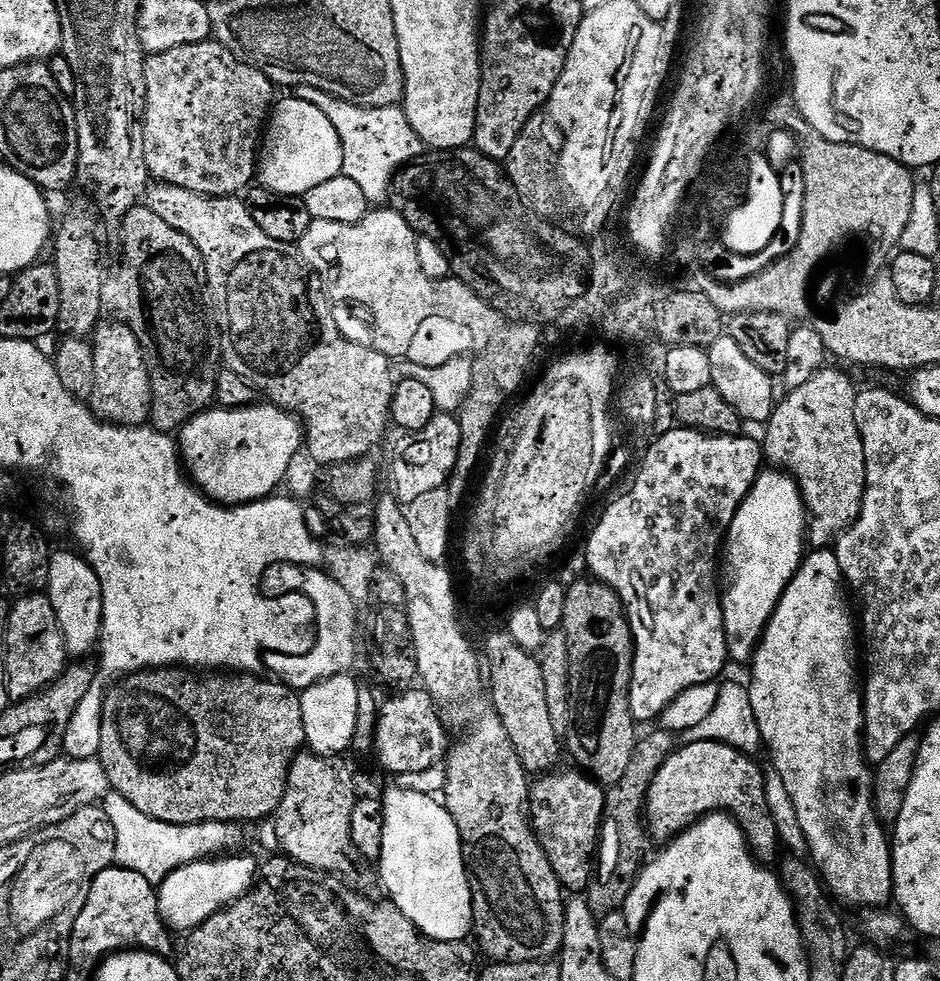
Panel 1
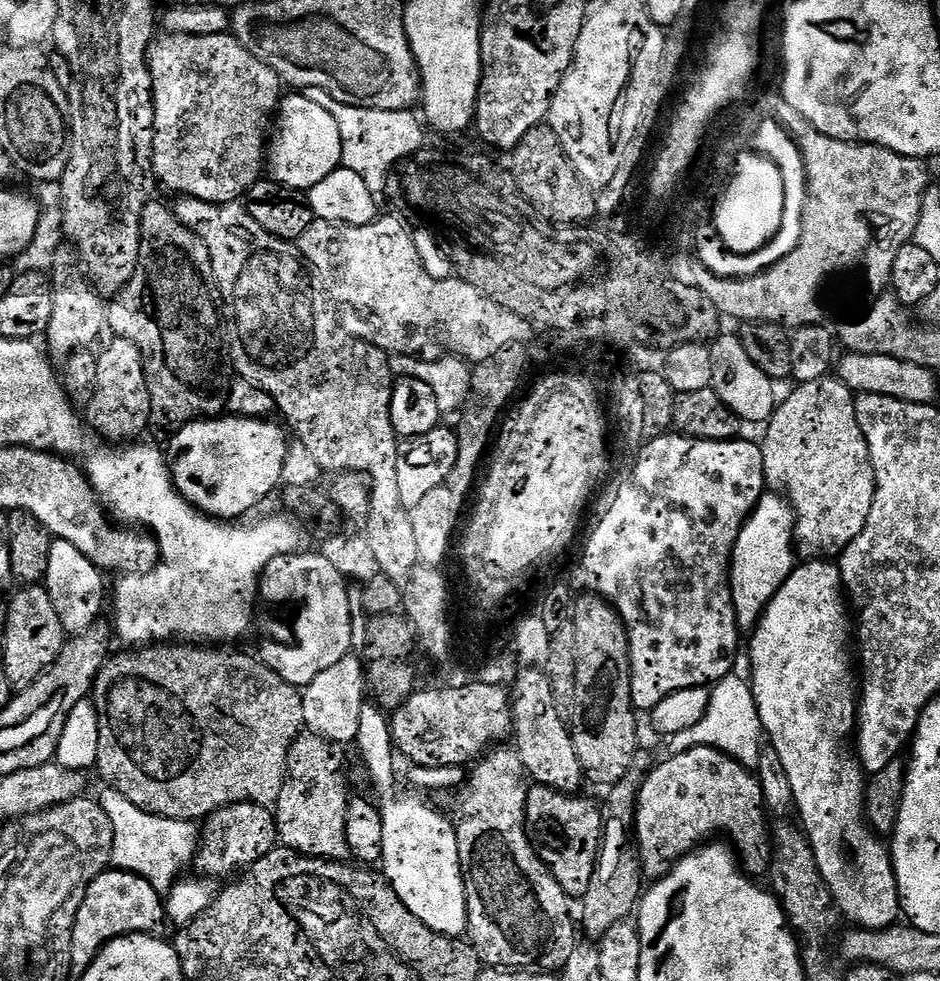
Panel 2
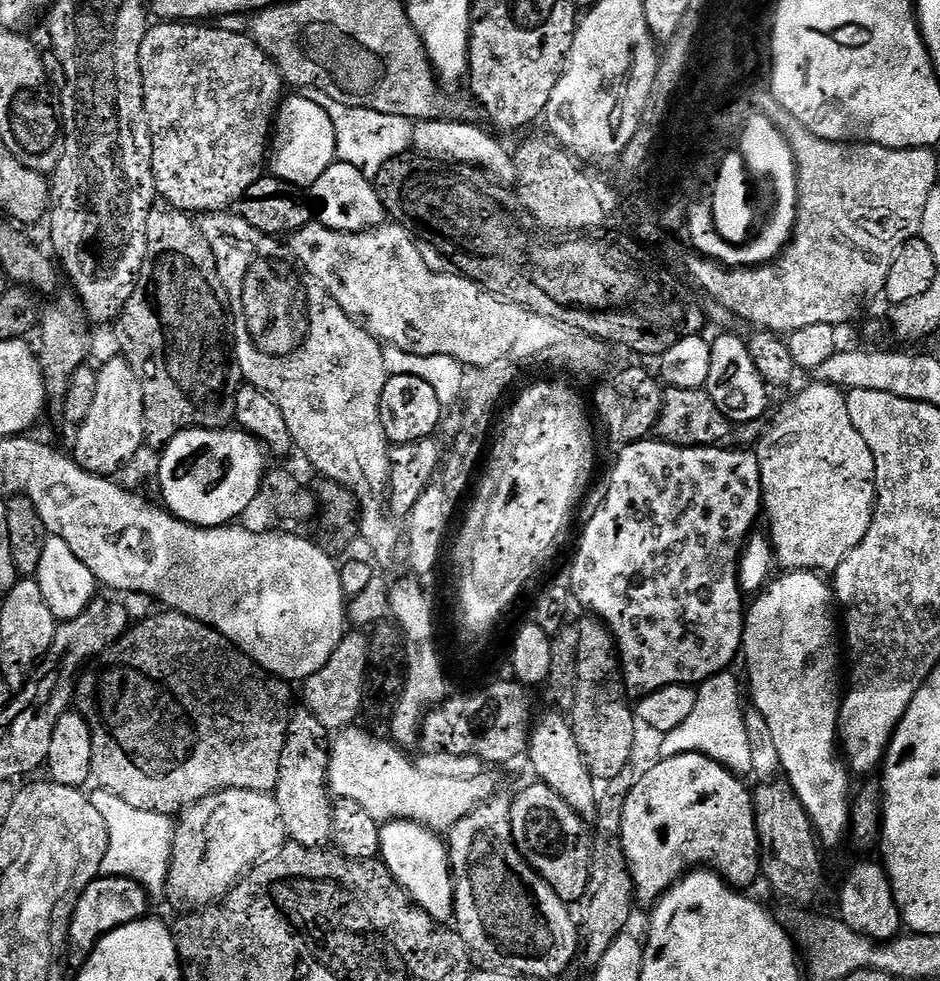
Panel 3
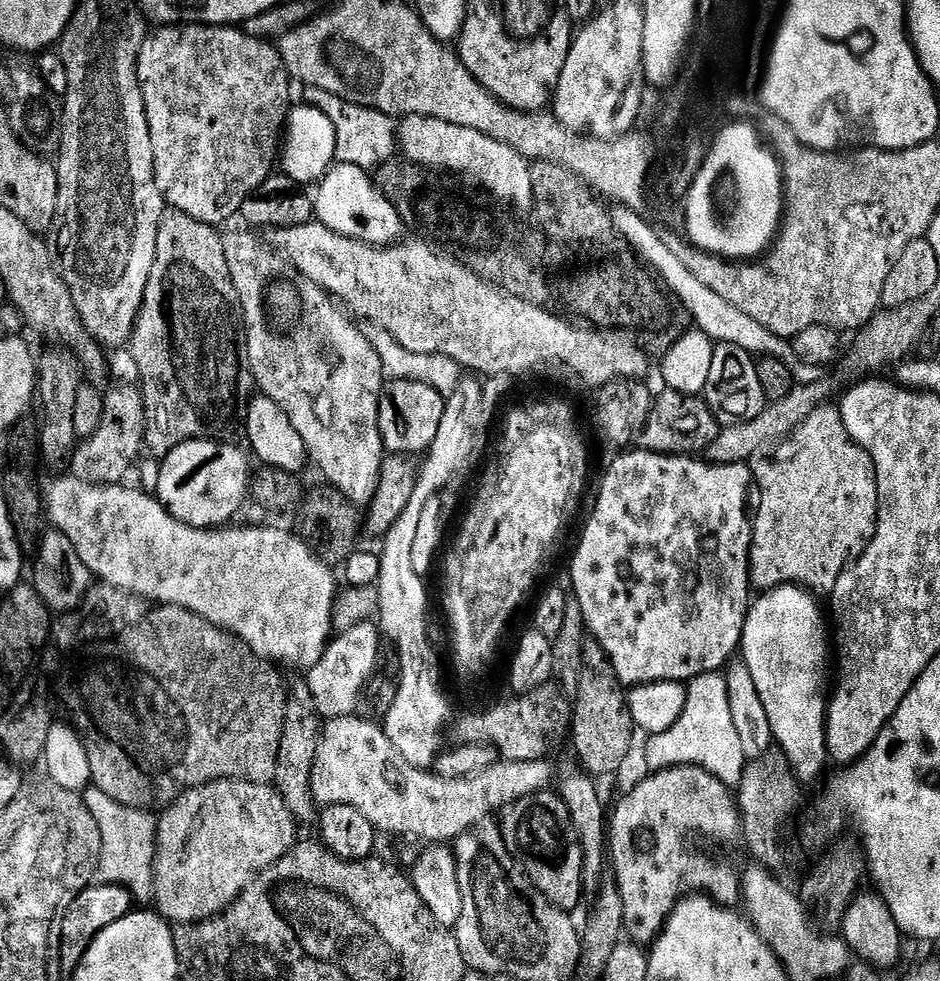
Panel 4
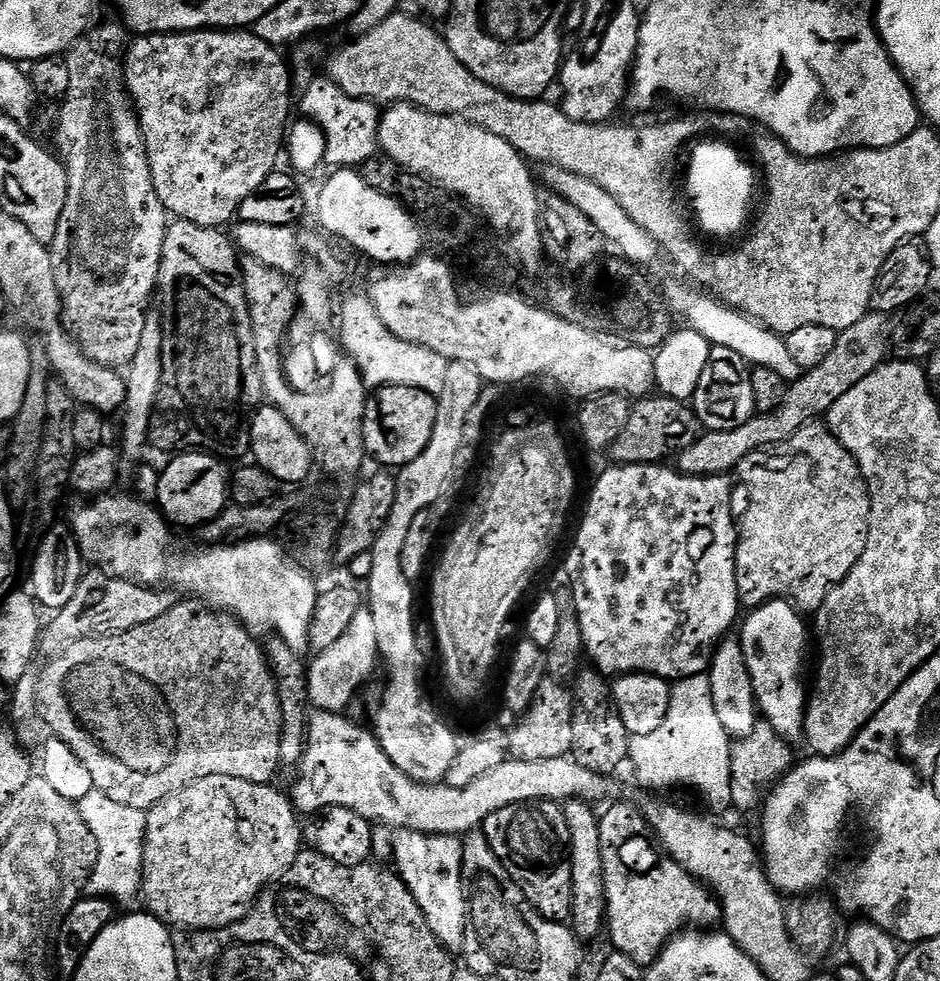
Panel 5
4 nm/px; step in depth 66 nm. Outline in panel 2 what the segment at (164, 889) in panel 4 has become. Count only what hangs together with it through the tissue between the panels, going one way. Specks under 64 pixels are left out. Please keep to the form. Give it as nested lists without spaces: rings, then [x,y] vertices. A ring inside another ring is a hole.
[[[229,804],[207,817],[207,824],[208,829],[205,832],[203,829],[202,843],[199,845],[194,864],[200,867],[205,872],[201,873],[208,878],[230,871],[235,864],[252,864],[278,844],[276,817],[263,804]]]

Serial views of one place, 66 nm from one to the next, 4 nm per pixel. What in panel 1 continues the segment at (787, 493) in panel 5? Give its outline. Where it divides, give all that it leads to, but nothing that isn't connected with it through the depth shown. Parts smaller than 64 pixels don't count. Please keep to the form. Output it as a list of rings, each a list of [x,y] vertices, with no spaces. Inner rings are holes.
[[[825,366],[820,369],[818,374],[814,374],[814,378],[810,378],[810,382],[806,382],[806,386],[798,386],[791,389],[787,393],[788,397],[781,399],[776,407],[772,410],[772,416],[769,418],[766,425],[768,433],[762,436],[762,451],[766,457],[769,465],[775,466],[777,469],[789,473],[793,480],[796,481],[800,487],[800,494],[804,497],[804,506],[810,517],[808,522],[808,530],[806,533],[806,540],[813,549],[828,550],[835,545],[836,541],[840,539],[841,534],[852,527],[854,521],[860,516],[860,507],[864,501],[864,485],[866,484],[866,454],[862,446],[862,434],[858,430],[858,422],[854,418],[854,406],[856,405],[856,393],[858,391],[857,385],[852,385],[852,380],[844,372],[839,372],[836,368]]]

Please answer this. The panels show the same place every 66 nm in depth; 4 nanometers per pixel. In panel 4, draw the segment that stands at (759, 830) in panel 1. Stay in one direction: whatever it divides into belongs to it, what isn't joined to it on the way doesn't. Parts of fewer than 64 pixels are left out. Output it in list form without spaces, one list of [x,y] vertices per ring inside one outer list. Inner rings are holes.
[[[681,766],[653,771],[628,796],[621,795],[617,800],[616,809],[610,812],[606,848],[610,853],[611,869],[613,866],[616,870],[614,879],[625,908],[624,932],[631,943],[637,946],[651,945],[663,932],[668,916],[676,905],[693,894],[703,894],[725,908],[735,909],[741,903],[741,873],[735,872],[728,864],[711,860],[700,849],[703,840],[708,844],[732,844],[741,839],[740,812],[733,789],[727,788],[706,770]]]

